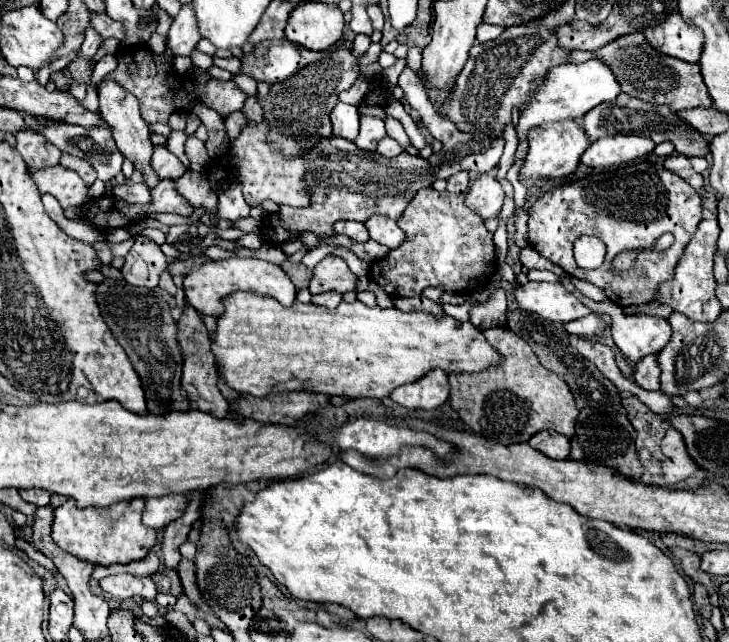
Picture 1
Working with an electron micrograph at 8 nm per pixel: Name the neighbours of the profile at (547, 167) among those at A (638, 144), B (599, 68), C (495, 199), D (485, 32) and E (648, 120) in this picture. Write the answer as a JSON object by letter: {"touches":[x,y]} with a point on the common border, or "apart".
{"A":{"touches":[583,152]},"B":{"touches":[544,123]},"C":"apart","D":"apart","E":{"touches":[584,132]}}

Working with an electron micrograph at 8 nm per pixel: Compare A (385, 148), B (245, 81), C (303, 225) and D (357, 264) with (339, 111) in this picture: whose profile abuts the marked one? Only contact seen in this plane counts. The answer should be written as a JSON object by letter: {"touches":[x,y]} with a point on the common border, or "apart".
{"A":"apart","B":"apart","C":{"touches":[343,138]},"D":"apart"}

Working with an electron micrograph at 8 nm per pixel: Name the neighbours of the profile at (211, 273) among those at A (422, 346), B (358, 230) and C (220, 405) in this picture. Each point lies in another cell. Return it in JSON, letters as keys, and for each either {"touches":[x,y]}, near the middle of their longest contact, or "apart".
{"A":{"touches":[255,294]},"B":"apart","C":{"touches":[194,308]}}

